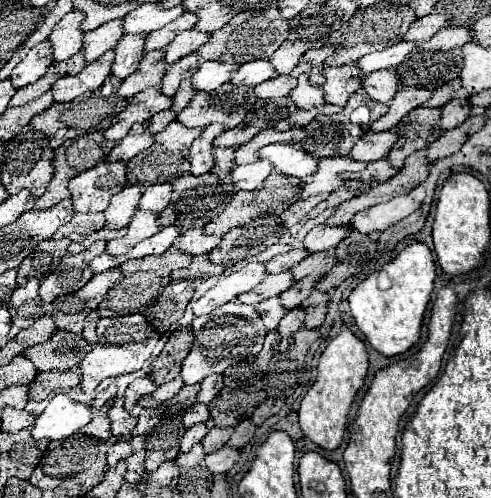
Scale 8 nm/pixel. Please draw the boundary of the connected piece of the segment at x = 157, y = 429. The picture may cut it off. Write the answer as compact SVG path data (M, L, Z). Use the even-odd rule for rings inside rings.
M183 386L179 390L179 394L175 394L173 398L165 400L163 404L155 406L155 408L143 408L141 414L139 414L139 420L137 420L137 426L135 426L135 434L143 434L145 436L145 470L147 472L153 472L159 468L159 464L163 462L171 462L177 454L179 454L179 442L181 440L167 440L167 426L173 422L177 426L183 428L183 432L197 424L197 422L207 422L209 420L209 410L205 404L199 404L199 402L193 402L191 404L191 386Z

